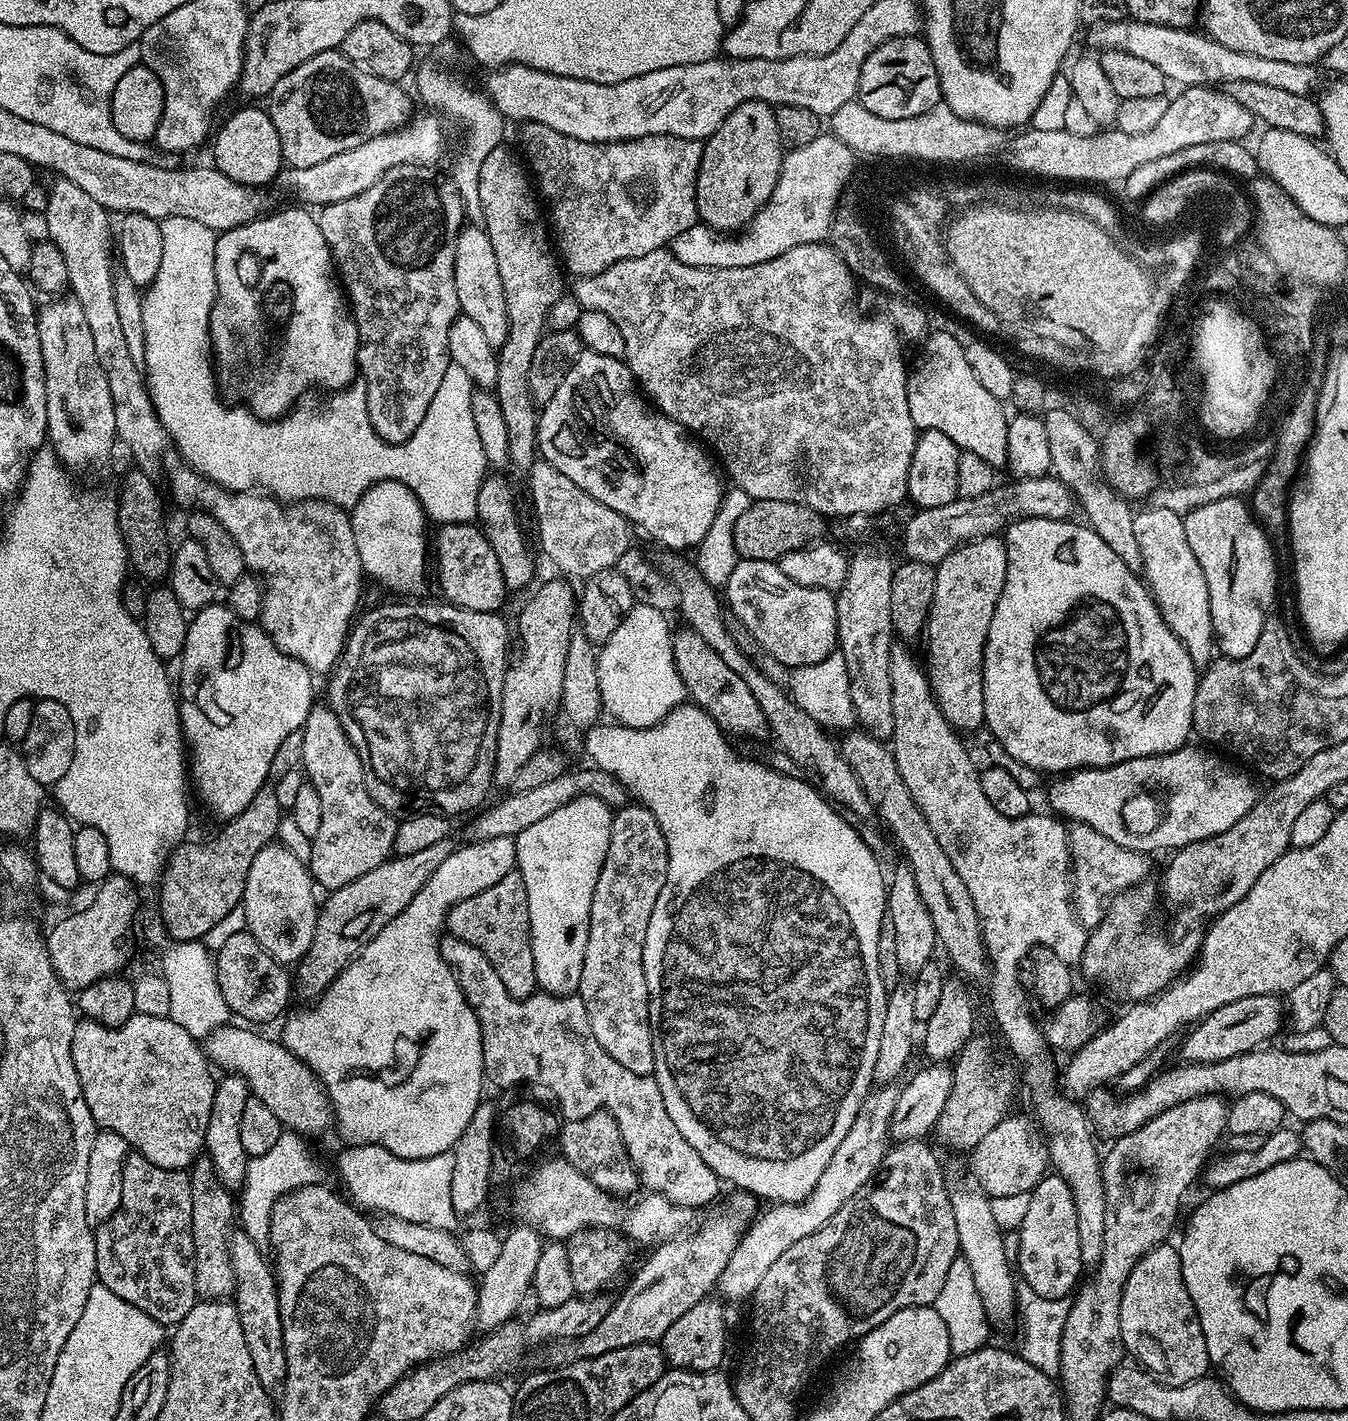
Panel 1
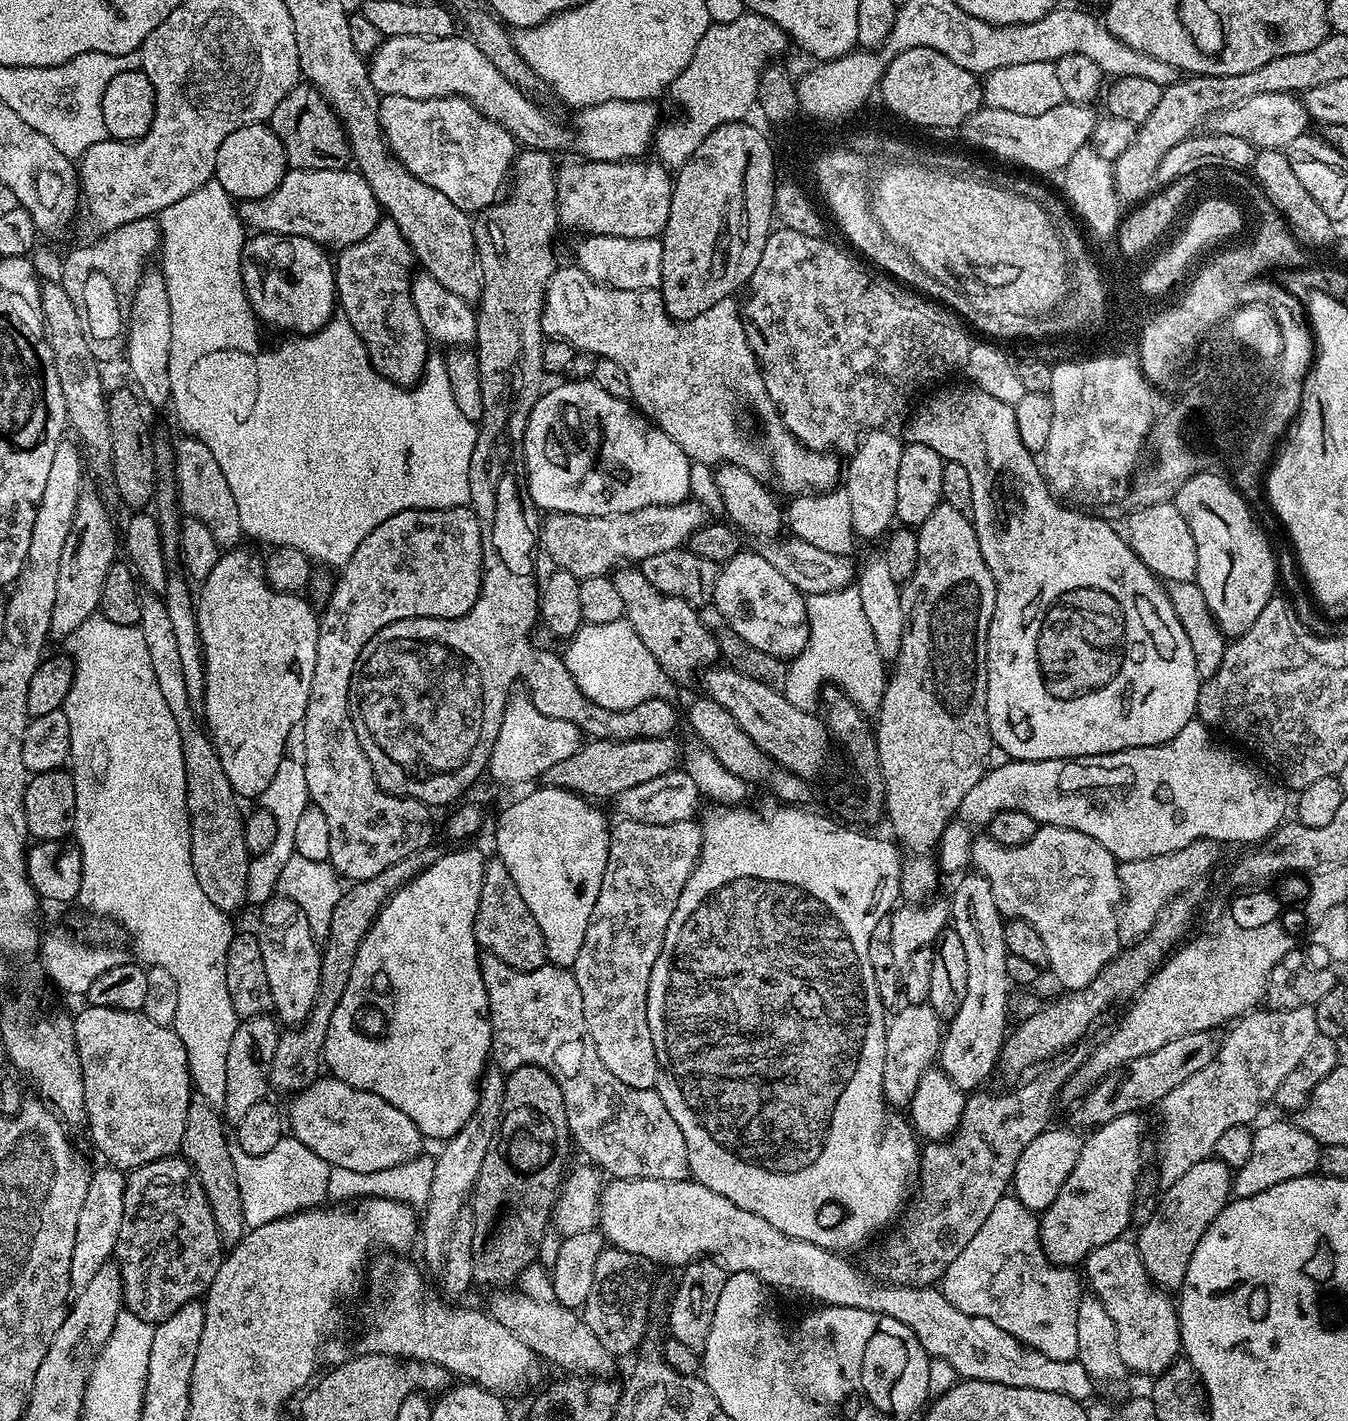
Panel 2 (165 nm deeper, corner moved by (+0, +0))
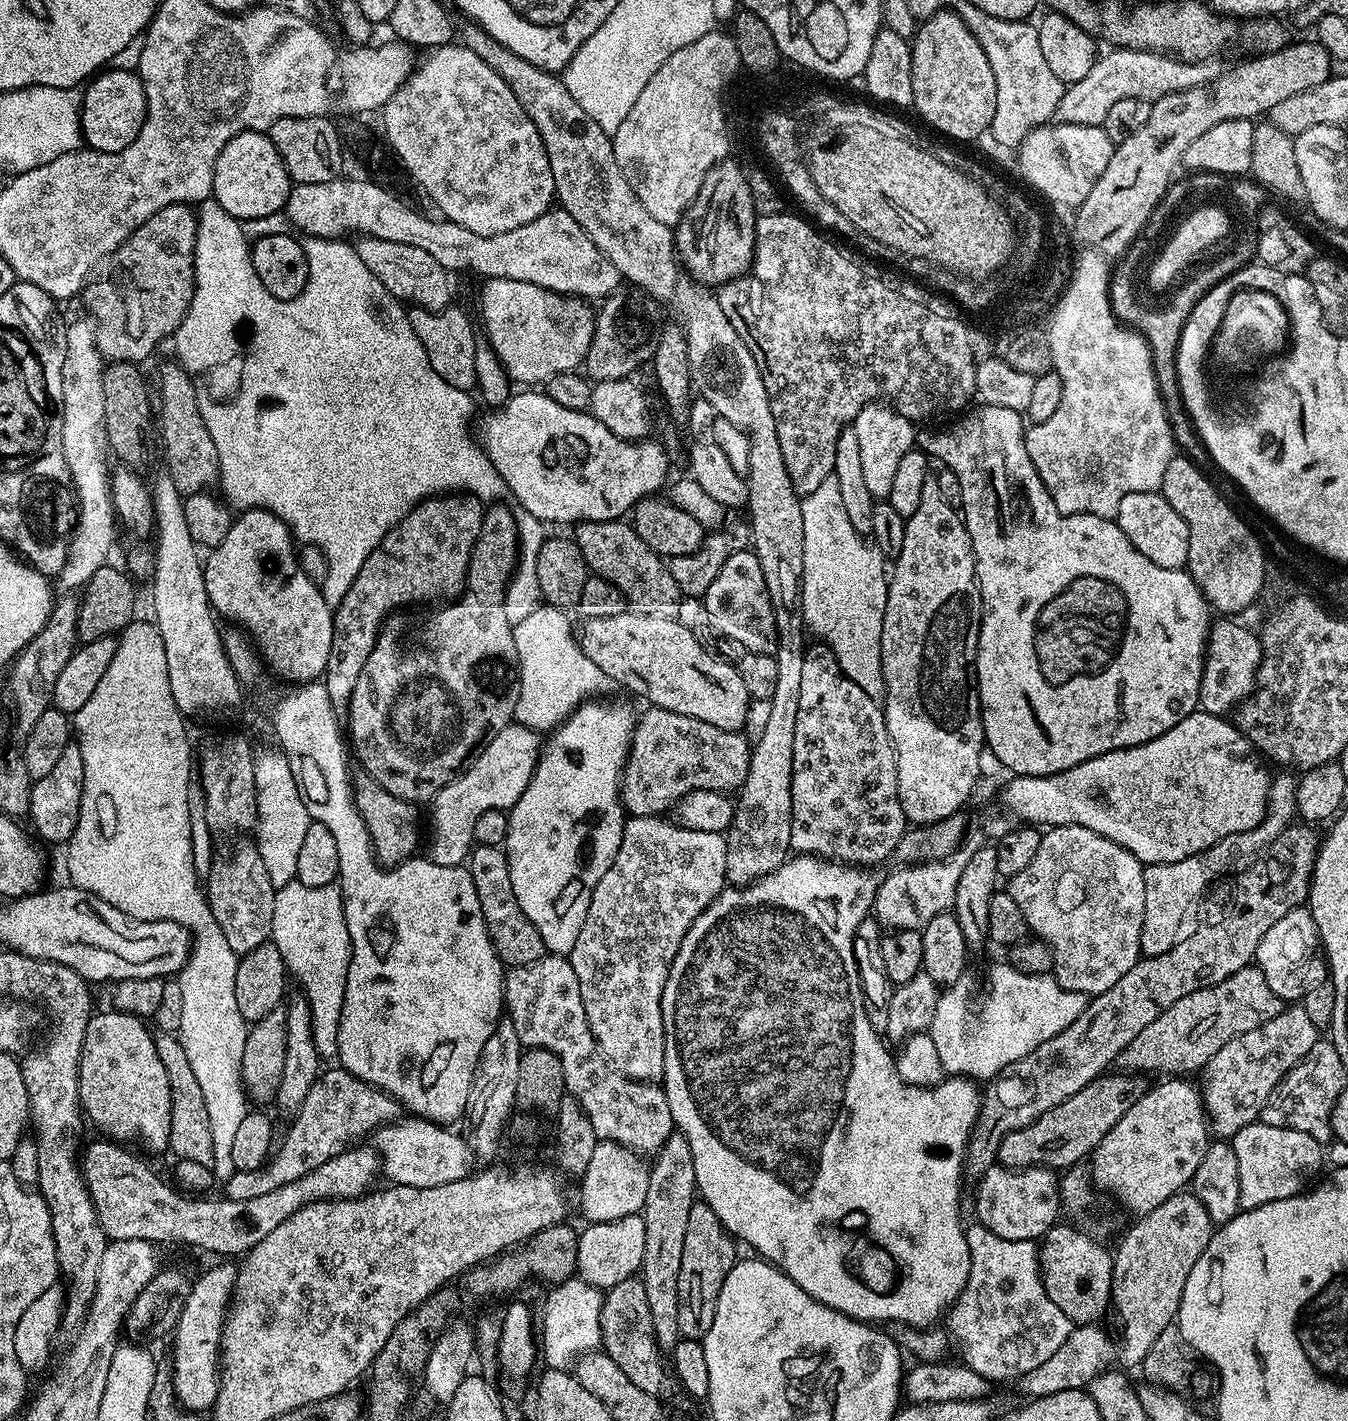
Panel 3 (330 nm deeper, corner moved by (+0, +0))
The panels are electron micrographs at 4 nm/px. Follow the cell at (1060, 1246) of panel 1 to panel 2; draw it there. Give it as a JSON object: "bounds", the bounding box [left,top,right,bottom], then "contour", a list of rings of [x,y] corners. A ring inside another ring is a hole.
{"bounds":[1039,1112,1144,1265],"contour":[[[1134,1112],[1122,1114],[1100,1125],[1085,1139],[1074,1170],[1070,1171],[1054,1202],[1039,1217],[1040,1245],[1051,1264],[1079,1265],[1096,1248],[1114,1242],[1128,1232],[1128,1223],[1132,1220],[1132,1203],[1136,1200],[1136,1179],[1140,1176],[1140,1155],[1144,1152],[1144,1124],[1140,1119]]]}

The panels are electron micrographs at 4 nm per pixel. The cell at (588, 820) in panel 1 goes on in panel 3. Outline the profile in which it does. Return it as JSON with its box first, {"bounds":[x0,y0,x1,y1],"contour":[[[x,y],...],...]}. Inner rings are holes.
{"bounds":[506,702,637,957],"contour":[[[585,702],[551,733],[552,741],[545,743],[542,748],[543,755],[536,763],[532,781],[526,786],[522,798],[508,812],[508,839],[506,851],[508,865],[510,866],[510,882],[514,882],[514,894],[518,898],[518,906],[522,906],[522,914],[534,922],[538,934],[542,934],[542,942],[549,953],[567,957],[574,950],[574,942],[578,942],[578,930],[582,922],[586,922],[586,910],[590,906],[590,898],[594,894],[594,886],[610,870],[618,850],[622,846],[622,834],[626,823],[626,809],[620,799],[620,782],[625,760],[632,745],[632,733],[636,730],[637,713],[632,713],[628,704],[596,704],[600,702]]]}

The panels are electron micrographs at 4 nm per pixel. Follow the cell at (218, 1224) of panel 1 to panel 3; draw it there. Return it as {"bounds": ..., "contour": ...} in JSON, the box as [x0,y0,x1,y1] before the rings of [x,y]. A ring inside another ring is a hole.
{"bounds":[155,1032,214,1165],"contour":[[[171,1032],[155,1033],[158,1058],[162,1058],[162,1066],[166,1069],[166,1079],[170,1082],[170,1138],[168,1148],[180,1160],[189,1160],[199,1164],[211,1165],[214,1158],[214,1134],[210,1134],[210,1113],[206,1110],[206,1098],[202,1098],[202,1086],[198,1086],[198,1077],[186,1059],[186,1050],[182,1050],[179,1035]]]}

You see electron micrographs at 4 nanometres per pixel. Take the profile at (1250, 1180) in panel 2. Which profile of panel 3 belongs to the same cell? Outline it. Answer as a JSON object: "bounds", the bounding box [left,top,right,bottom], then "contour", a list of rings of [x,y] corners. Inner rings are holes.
{"bounds":[1230,1122,1322,1210],"contour":[[[1257,1122],[1238,1130],[1238,1134],[1231,1137],[1230,1143],[1234,1158],[1238,1158],[1238,1205],[1244,1210],[1299,1196],[1309,1187],[1308,1179],[1319,1170],[1320,1160],[1322,1164],[1322,1145],[1310,1138],[1310,1134],[1302,1134],[1302,1130],[1286,1130],[1282,1126],[1266,1126]]]}

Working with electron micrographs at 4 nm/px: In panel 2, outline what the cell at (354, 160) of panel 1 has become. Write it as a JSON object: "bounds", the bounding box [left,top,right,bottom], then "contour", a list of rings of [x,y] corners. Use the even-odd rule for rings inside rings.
{"bounds":[378,96,518,214],"contour":[[[386,96],[379,101],[378,111],[380,127],[388,139],[391,155],[402,161],[414,178],[426,182],[426,186],[434,186],[434,190],[442,190],[442,194],[446,194],[454,206],[469,214],[483,213],[501,199],[500,187],[504,179],[505,184],[509,179],[512,161],[518,155],[518,141],[501,124],[483,116],[468,100],[460,96],[439,96],[433,100]]]}

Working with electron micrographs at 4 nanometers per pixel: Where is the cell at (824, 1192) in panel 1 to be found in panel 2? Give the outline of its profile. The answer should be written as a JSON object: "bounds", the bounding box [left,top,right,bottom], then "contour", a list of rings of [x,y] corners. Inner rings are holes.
{"bounds":[882,1002,942,1110],"contour":[[[927,1002],[922,1004],[905,1003],[904,1009],[896,1017],[889,1019],[884,1033],[884,1061],[882,1062],[882,1090],[884,1103],[896,1110],[907,1109],[914,1098],[914,1090],[918,1090],[918,1078],[926,1074],[926,1070],[933,1067],[940,1051],[942,1039],[942,1021],[940,1015]]]}

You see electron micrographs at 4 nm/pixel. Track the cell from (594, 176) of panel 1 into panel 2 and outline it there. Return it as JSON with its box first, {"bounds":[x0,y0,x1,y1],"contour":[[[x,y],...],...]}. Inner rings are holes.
{"bounds":[556,158,674,240],"contour":[[[575,158],[556,169],[556,218],[561,225],[589,236],[617,236],[631,240],[659,237],[670,218],[670,198],[674,176],[659,162],[647,164],[647,159],[590,160]]]}

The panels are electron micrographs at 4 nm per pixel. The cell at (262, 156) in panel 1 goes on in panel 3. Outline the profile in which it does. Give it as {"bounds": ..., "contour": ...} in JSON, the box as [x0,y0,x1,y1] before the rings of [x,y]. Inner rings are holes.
{"bounds":[212,132,294,222],"contour":[[[243,132],[232,136],[214,166],[212,196],[233,218],[241,222],[264,220],[288,203],[288,193],[294,187],[284,159],[278,154],[274,142],[263,132]]]}

